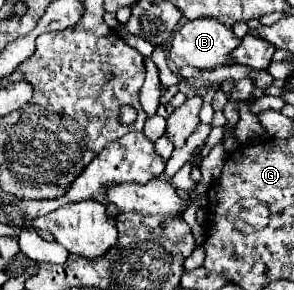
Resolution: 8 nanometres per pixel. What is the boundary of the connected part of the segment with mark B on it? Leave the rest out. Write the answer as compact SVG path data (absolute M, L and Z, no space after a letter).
M196 19L196 21L188 21L186 25L182 25L180 31L174 33L168 57L178 67L188 65L188 67L194 67L194 69L216 69L216 67L234 63L230 53L234 51L236 45L240 45L240 39L232 33L232 29L224 27L216 19Z

